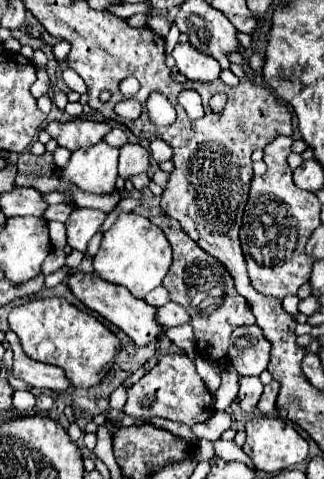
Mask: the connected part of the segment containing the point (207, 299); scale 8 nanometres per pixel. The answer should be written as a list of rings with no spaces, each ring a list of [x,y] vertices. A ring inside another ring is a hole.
[[[167,215],[151,217],[155,225],[159,225],[171,247],[173,247],[173,265],[167,273],[167,279],[163,285],[169,289],[171,301],[179,303],[189,315],[191,315],[191,327],[197,337],[197,351],[199,355],[217,361],[223,355],[227,355],[229,349],[229,337],[235,327],[239,325],[253,325],[255,317],[251,313],[251,307],[247,305],[247,299],[243,299],[233,285],[233,277],[229,271],[219,265],[217,259],[213,259],[209,253],[197,247],[197,243],[179,227],[179,223]]]

